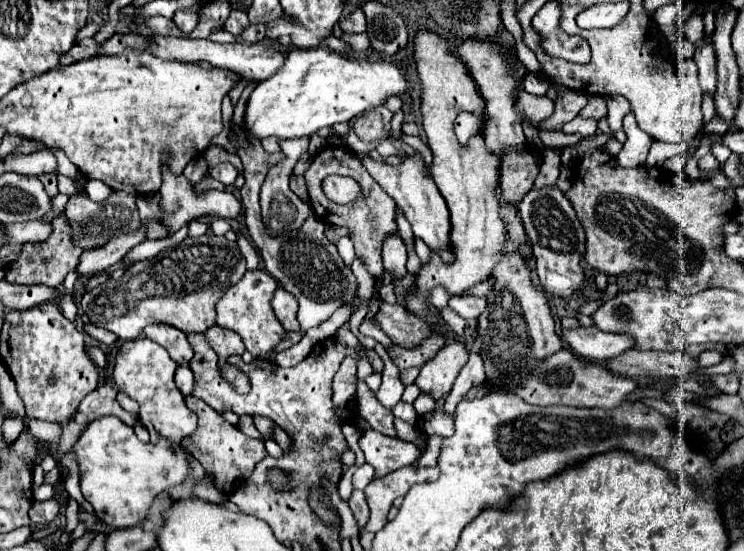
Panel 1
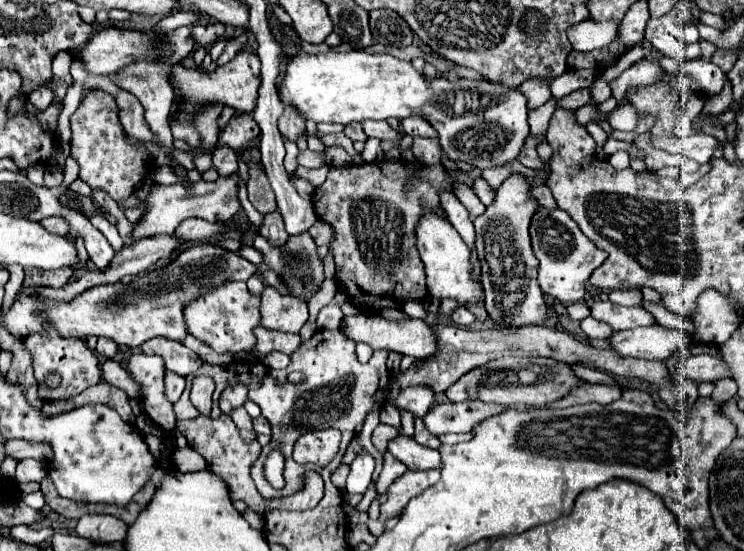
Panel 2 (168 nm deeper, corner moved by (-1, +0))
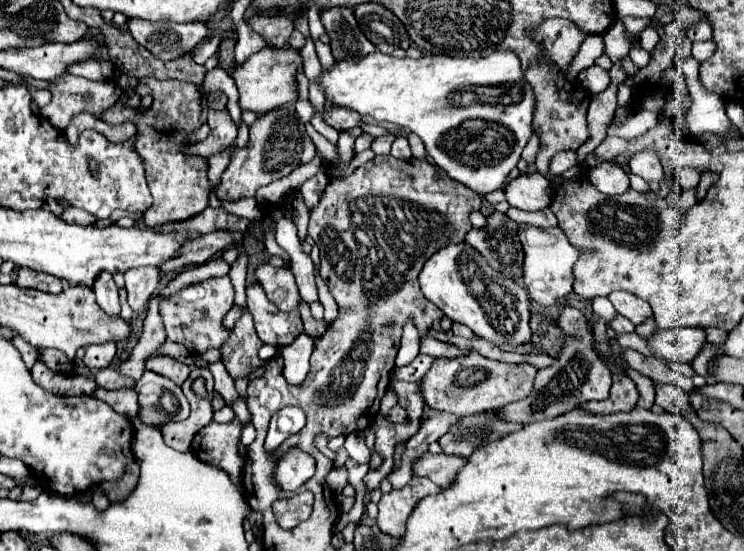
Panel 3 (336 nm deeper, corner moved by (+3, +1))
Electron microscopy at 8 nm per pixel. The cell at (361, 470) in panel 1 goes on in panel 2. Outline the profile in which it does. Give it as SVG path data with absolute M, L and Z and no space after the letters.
M364 450L362 454L356 456L356 460L350 464L350 476L346 490L350 494L364 494L368 484L372 482L372 472L374 472L374 458Z

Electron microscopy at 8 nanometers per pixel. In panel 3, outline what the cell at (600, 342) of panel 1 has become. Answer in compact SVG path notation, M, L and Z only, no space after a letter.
M680 327L672 331L654 333L648 341L654 355L670 361L692 363L700 353L700 345L706 343L706 331L702 327Z

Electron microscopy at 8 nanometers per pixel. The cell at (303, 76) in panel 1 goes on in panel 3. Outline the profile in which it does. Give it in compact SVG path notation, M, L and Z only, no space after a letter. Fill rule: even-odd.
M502 49L502 51L490 53L490 55L478 57L478 59L448 57L448 55L424 55L420 59L410 59L410 57L396 59L396 57L384 55L380 51L374 51L368 57L360 59L358 63L346 63L346 61L336 63L330 71L322 73L320 83L326 91L326 97L334 105L342 105L342 107L354 109L362 115L370 115L378 123L384 123L384 121L396 123L396 125L406 127L412 133L416 133L422 139L426 153L434 159L434 163L438 167L442 167L452 181L466 185L480 197L486 197L488 193L502 187L504 179L518 165L520 153L526 147L528 139L532 137L534 89L530 83L526 83L522 63L520 63L520 59L516 59L516 53L512 53L512 51ZM478 87L484 87L484 89L496 87L500 91L500 105L498 105L498 97L496 97L496 103L474 101L468 105L462 105L462 103L458 105L452 99L452 95L456 91L464 91L464 89L476 91Z

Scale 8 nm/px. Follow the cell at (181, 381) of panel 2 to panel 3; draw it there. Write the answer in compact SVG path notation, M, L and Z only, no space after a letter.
M146 371L136 383L136 393L140 405L138 419L144 421L144 425L162 429L164 421L188 419L190 407L182 389L158 373Z

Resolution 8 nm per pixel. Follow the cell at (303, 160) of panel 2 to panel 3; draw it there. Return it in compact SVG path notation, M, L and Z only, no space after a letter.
M282 105L260 115L250 125L250 141L244 149L230 153L230 163L222 174L222 183L218 185L218 199L238 201L244 197L256 197L256 191L276 179L290 175L296 167L310 163L316 157L316 147L304 131L304 123L296 117L294 105Z

